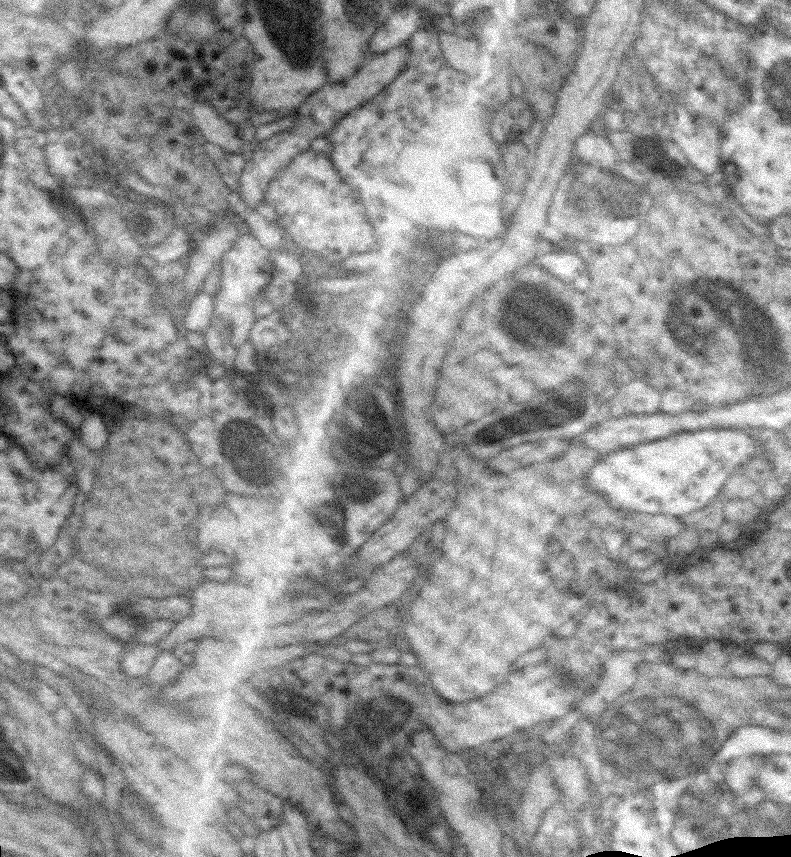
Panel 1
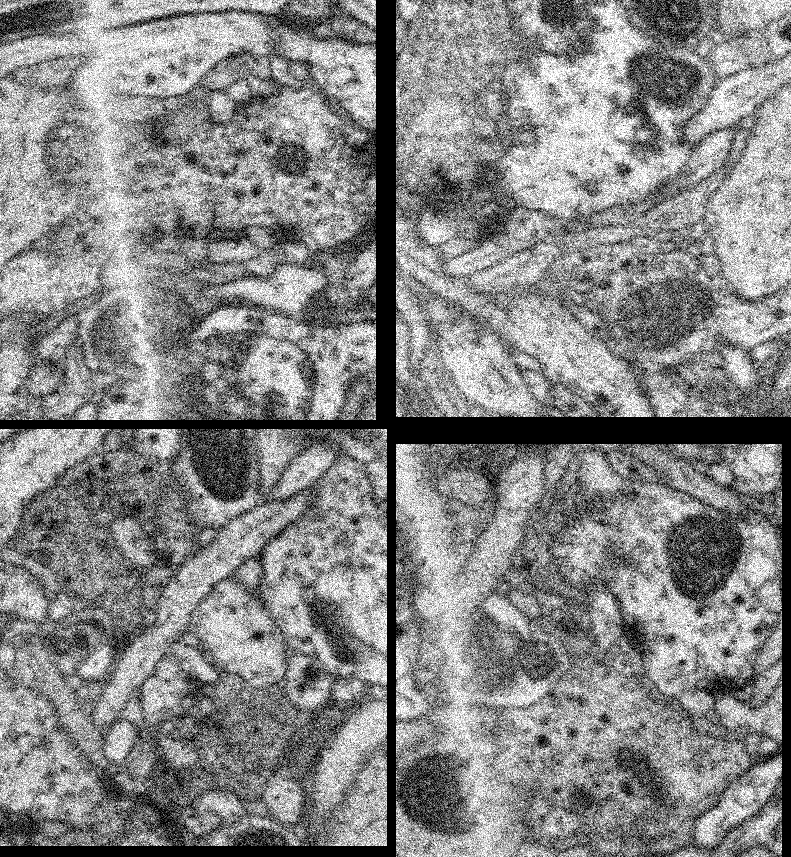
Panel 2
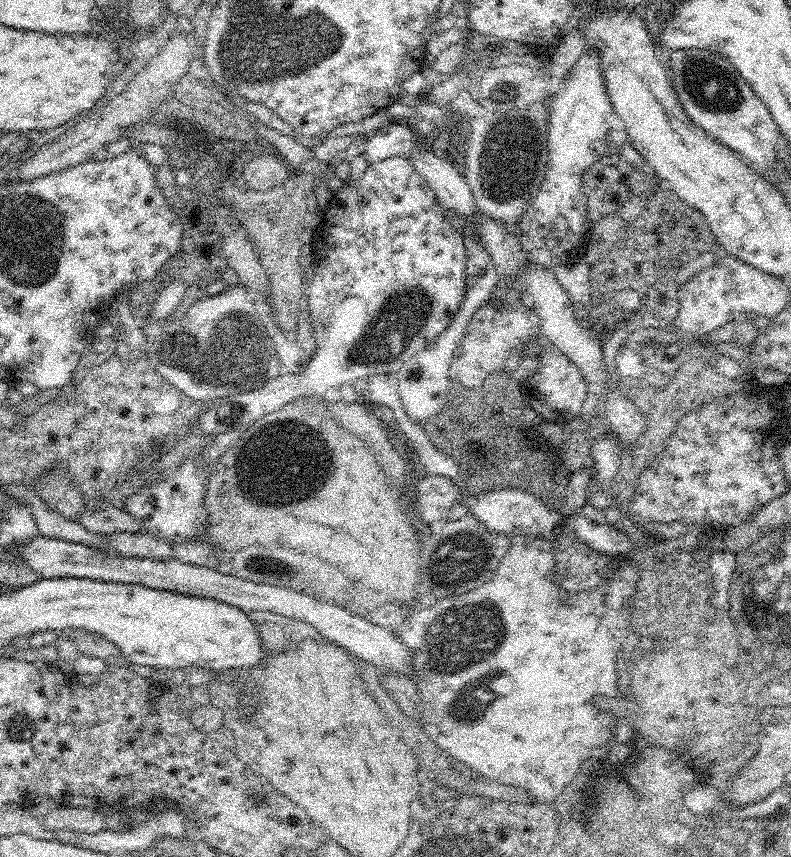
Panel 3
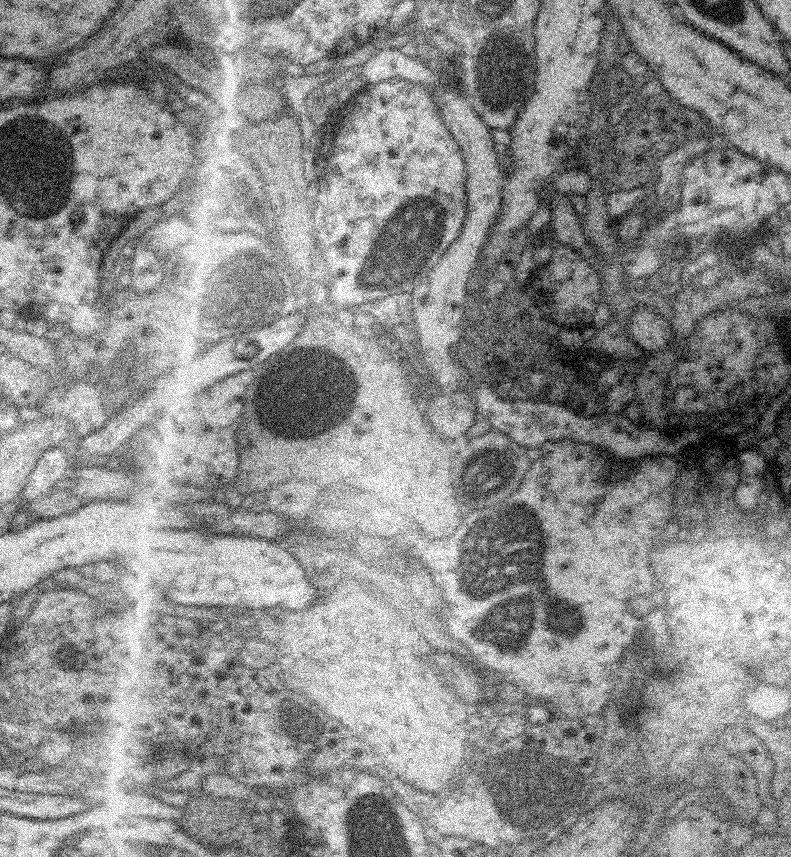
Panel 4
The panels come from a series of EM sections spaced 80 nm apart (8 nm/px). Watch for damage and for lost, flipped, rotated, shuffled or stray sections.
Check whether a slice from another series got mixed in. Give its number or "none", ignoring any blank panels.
none

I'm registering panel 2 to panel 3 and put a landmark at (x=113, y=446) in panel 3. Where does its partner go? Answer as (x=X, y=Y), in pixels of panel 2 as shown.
(x=609, y=759)

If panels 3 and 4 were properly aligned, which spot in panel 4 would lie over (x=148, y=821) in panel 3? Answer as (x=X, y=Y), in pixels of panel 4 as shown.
(x=200, y=762)

